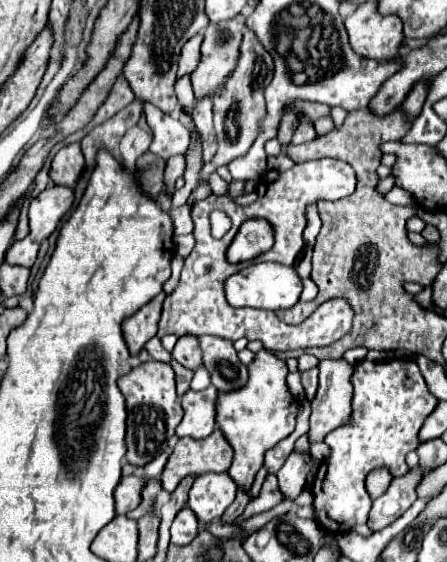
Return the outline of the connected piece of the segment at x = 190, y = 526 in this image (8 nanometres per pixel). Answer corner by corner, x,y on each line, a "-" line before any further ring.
182,508
176,514
170,532
172,532
172,544
176,546
190,544
198,534
198,520
194,518
194,512
190,508

